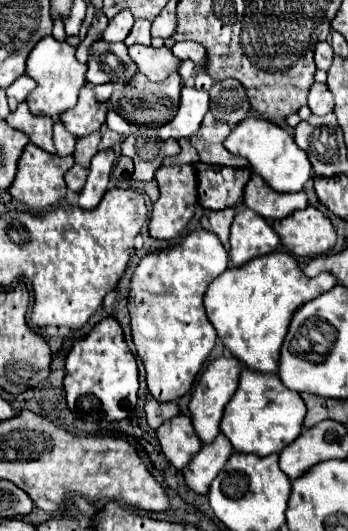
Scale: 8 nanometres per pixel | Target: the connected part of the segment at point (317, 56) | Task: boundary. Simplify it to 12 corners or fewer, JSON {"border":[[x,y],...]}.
{"border":[[318,42],[314,50],[316,68],[328,70],[332,64],[332,46]]}

